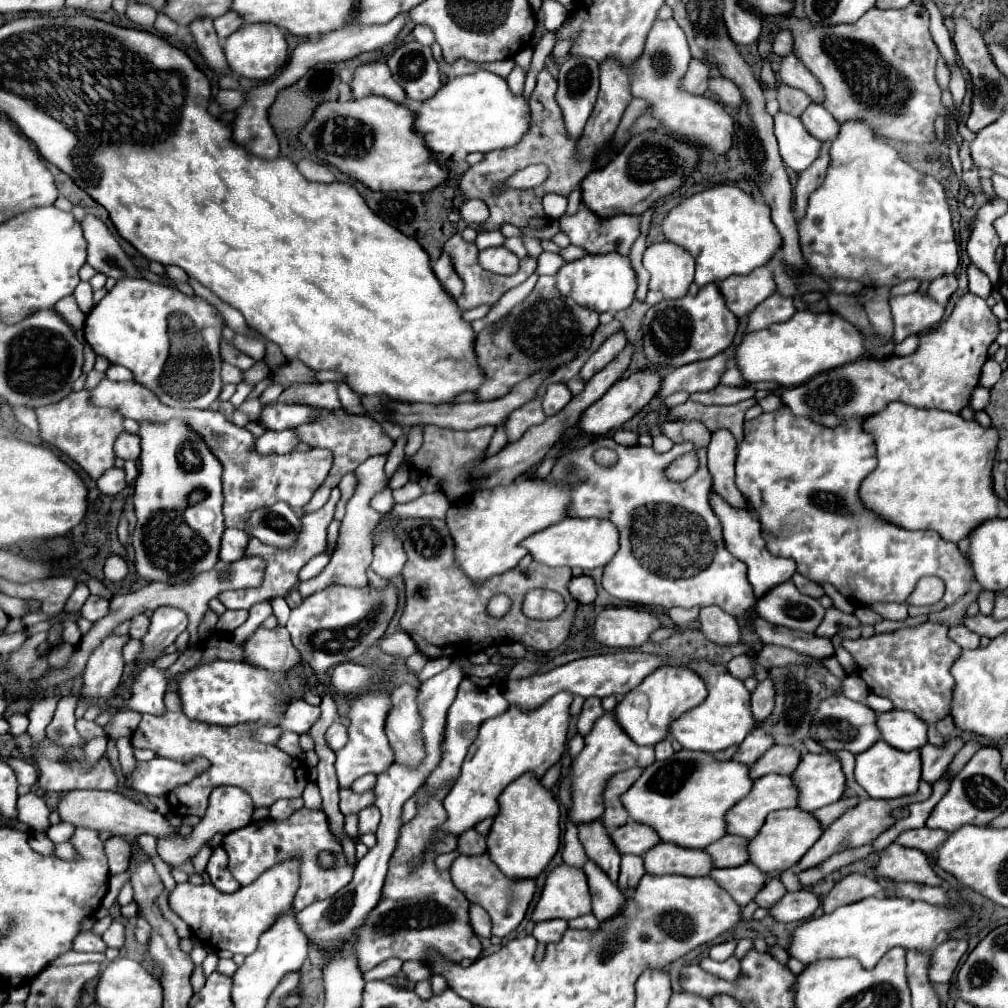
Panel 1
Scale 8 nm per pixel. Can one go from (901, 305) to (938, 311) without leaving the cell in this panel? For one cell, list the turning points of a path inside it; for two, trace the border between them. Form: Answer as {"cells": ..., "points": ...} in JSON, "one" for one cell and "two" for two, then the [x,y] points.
{"cells":"one","points":[[933,306]]}

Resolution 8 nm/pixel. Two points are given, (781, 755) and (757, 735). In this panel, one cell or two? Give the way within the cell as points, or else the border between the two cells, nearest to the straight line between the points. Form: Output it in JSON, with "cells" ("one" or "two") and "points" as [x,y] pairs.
{"cells":"two","points":[[749,767],[752,764],[754,764],[756,760],[759,760],[774,745]]}

